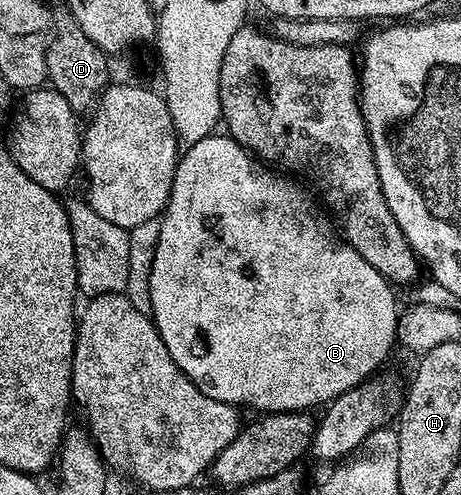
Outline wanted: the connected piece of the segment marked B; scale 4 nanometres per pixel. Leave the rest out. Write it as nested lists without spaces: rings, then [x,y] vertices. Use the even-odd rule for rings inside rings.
[[[210,134],[181,152],[178,168],[174,170],[170,199],[166,202],[166,209],[157,224],[158,240],[154,243],[154,256],[150,259],[148,311],[172,361],[176,361],[178,368],[205,395],[216,401],[241,405],[243,408],[255,407],[258,413],[309,412],[314,409],[310,407],[321,408],[323,405],[328,405],[348,389],[366,382],[377,372],[374,370],[389,357],[390,350],[396,347],[400,318],[400,306],[398,307],[397,301],[394,300],[395,288],[383,275],[376,273],[376,269],[372,269],[372,265],[368,265],[368,261],[364,261],[364,257],[360,257],[356,249],[350,247],[332,223],[330,228],[329,222],[331,223],[331,220],[324,214],[315,196],[301,182],[295,181],[289,174],[271,169],[236,140],[230,138],[229,134]]]

